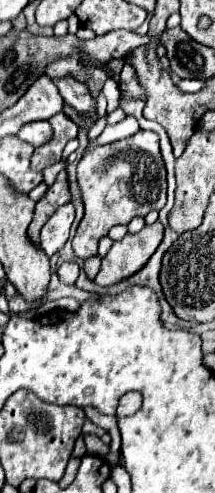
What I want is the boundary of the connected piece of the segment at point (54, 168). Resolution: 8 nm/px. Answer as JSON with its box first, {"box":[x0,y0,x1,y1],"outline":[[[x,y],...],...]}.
{"box":[43,161,66,186],"outline":[[[59,161],[53,164],[51,167],[48,167],[43,171],[43,181],[48,185],[51,186],[59,174],[59,172],[66,168],[65,161]]]}

